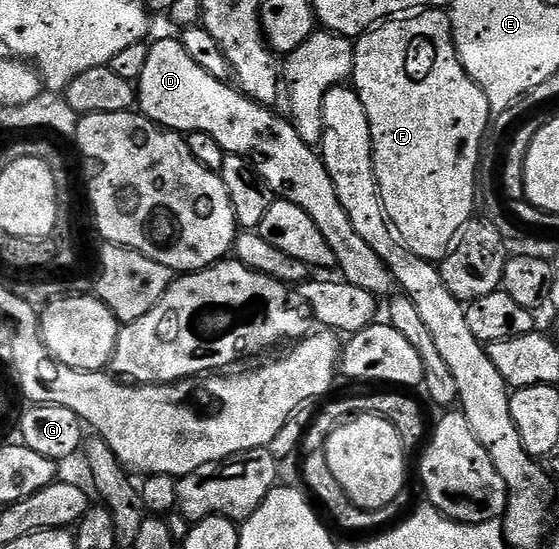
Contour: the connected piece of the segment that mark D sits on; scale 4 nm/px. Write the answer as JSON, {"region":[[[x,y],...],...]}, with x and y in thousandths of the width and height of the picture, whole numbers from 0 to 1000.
{"region":[[[315,67],[288,69],[281,78],[275,75],[268,82],[263,118],[256,122],[256,138],[245,144],[242,162],[243,191],[259,213],[299,237],[377,248],[377,255],[385,255],[385,262],[392,262],[392,270],[399,270],[404,281],[419,281],[447,295],[456,313],[463,313],[463,321],[470,321],[470,328],[485,335],[485,350],[501,366],[542,379],[542,386],[549,386],[549,393],[564,401],[571,423],[585,430],[585,446],[590,448],[592,459],[599,459],[601,490],[610,492],[608,505],[615,512],[635,517],[635,525],[651,525],[678,546],[694,545],[705,534],[703,497],[696,494],[692,481],[685,481],[685,474],[678,474],[678,466],[671,466],[671,459],[646,435],[642,423],[635,423],[621,386],[614,386],[614,372],[606,372],[599,335],[592,335],[592,321],[578,299],[572,279],[562,268],[551,266],[542,248],[535,248],[535,240],[528,240],[515,213],[501,215],[492,204],[494,199],[454,186],[440,171],[431,169],[422,155],[394,149],[385,146],[385,138],[363,131],[363,124],[356,124],[356,117],[349,117],[342,102],[335,102],[335,87],[327,87],[327,80]]]}

